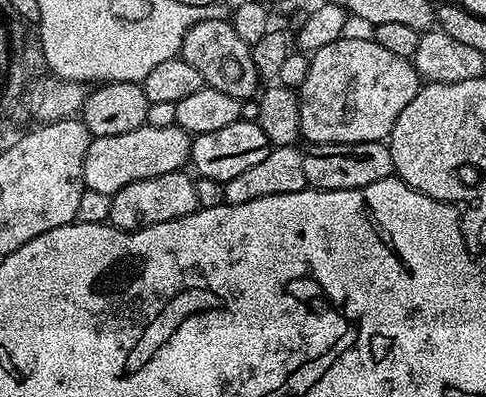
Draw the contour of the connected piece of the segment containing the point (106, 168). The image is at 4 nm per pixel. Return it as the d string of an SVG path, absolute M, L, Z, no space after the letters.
M143 125L132 129L132 133L120 133L116 137L91 138L84 153L82 181L85 190L112 196L124 189L124 185L132 185L132 181L181 171L190 163L191 142L191 135L176 125L164 129Z

